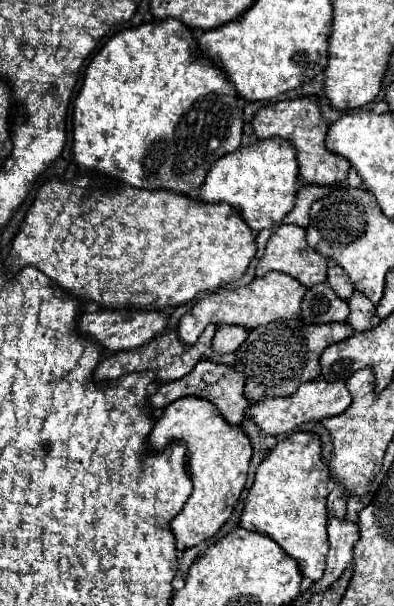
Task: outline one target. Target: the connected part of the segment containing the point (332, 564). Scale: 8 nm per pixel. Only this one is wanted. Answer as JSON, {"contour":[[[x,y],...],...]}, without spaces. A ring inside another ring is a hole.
{"contour":[[[332,516],[328,522],[328,538],[330,538],[330,552],[326,558],[326,574],[316,584],[320,590],[326,590],[334,580],[340,578],[342,570],[352,564],[352,548],[358,540],[358,524],[346,518]]]}

